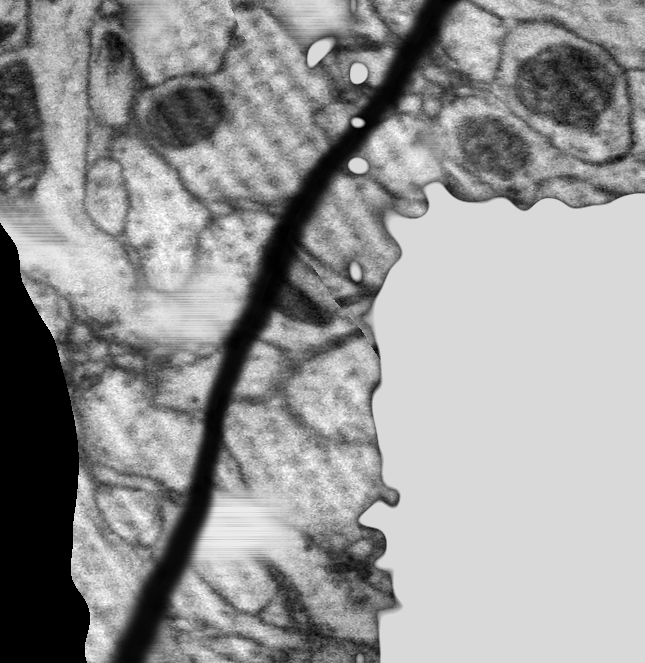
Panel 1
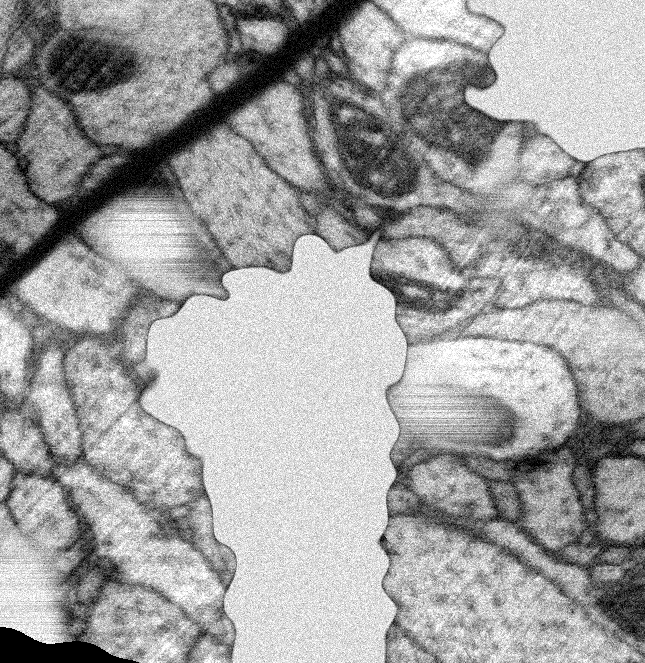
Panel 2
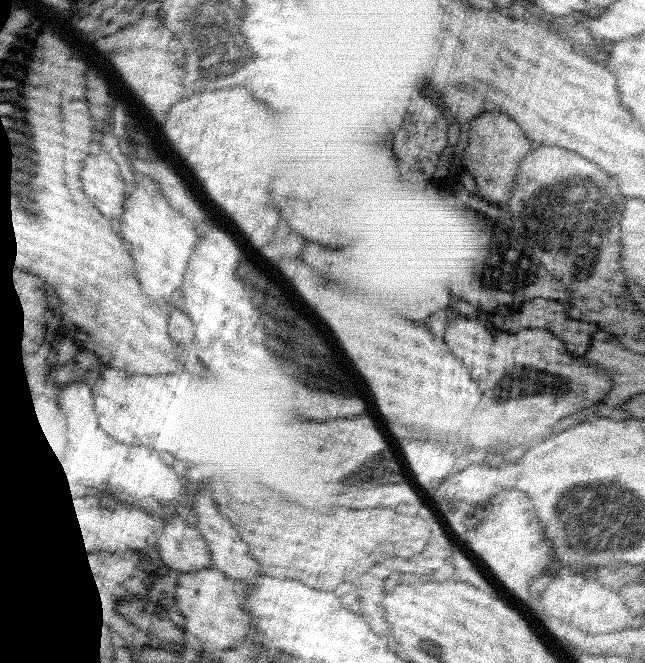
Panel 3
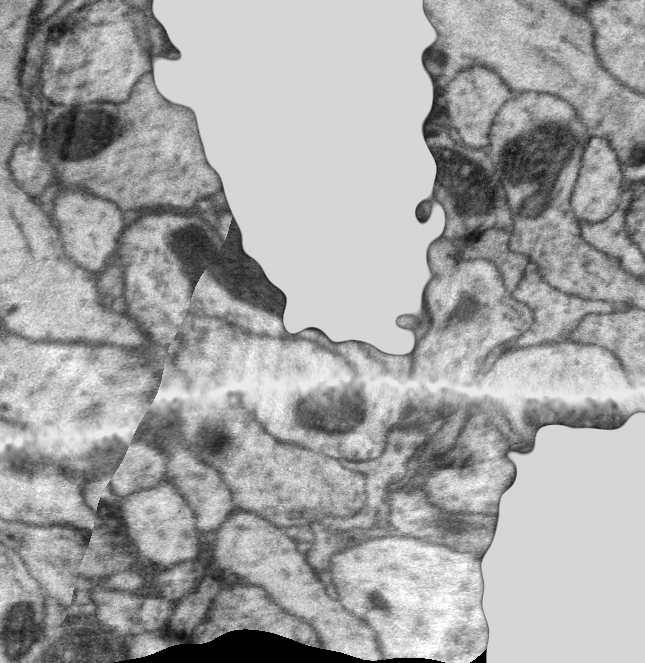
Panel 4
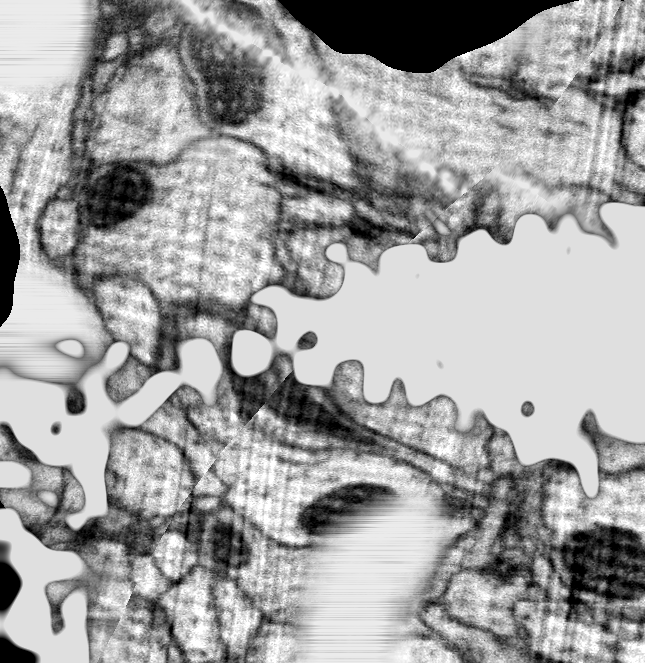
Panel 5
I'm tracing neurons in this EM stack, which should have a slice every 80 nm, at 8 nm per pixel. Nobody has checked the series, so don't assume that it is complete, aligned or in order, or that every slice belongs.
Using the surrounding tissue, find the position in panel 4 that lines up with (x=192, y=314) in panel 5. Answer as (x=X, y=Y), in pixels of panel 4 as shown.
(x=150, y=225)

